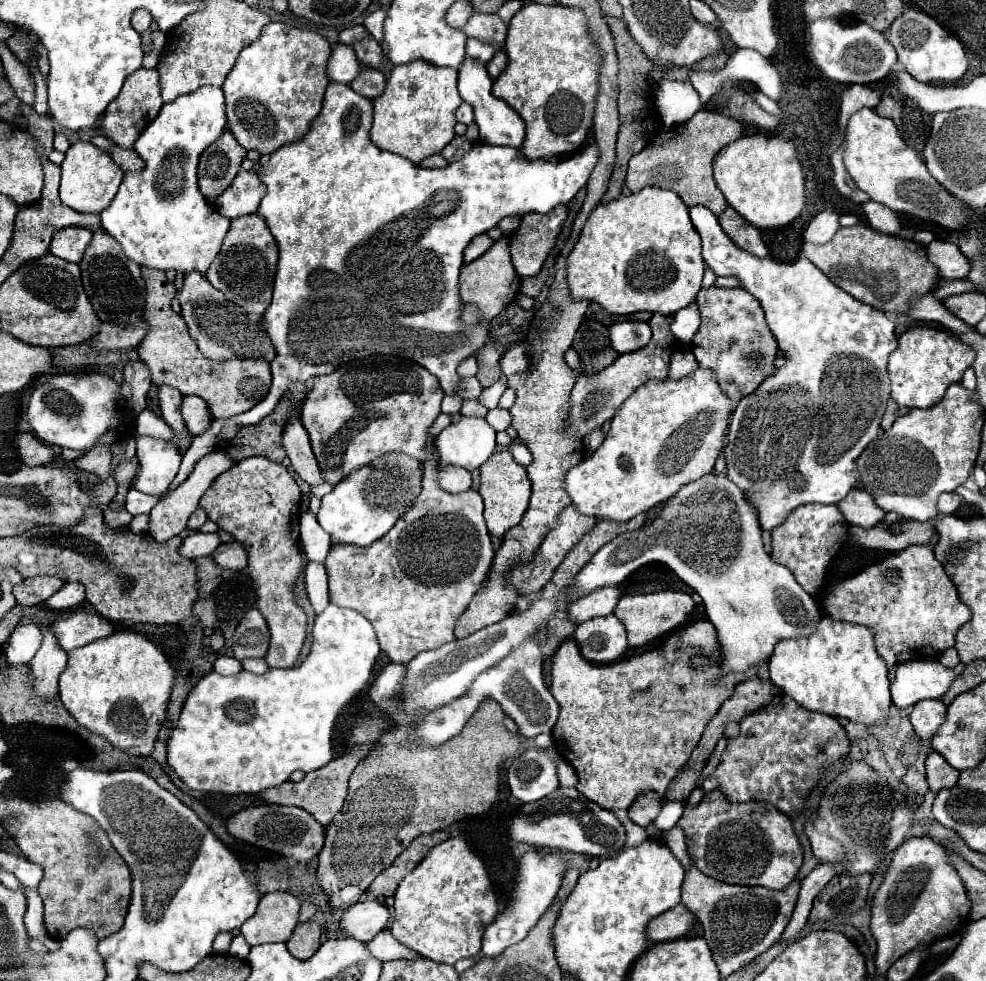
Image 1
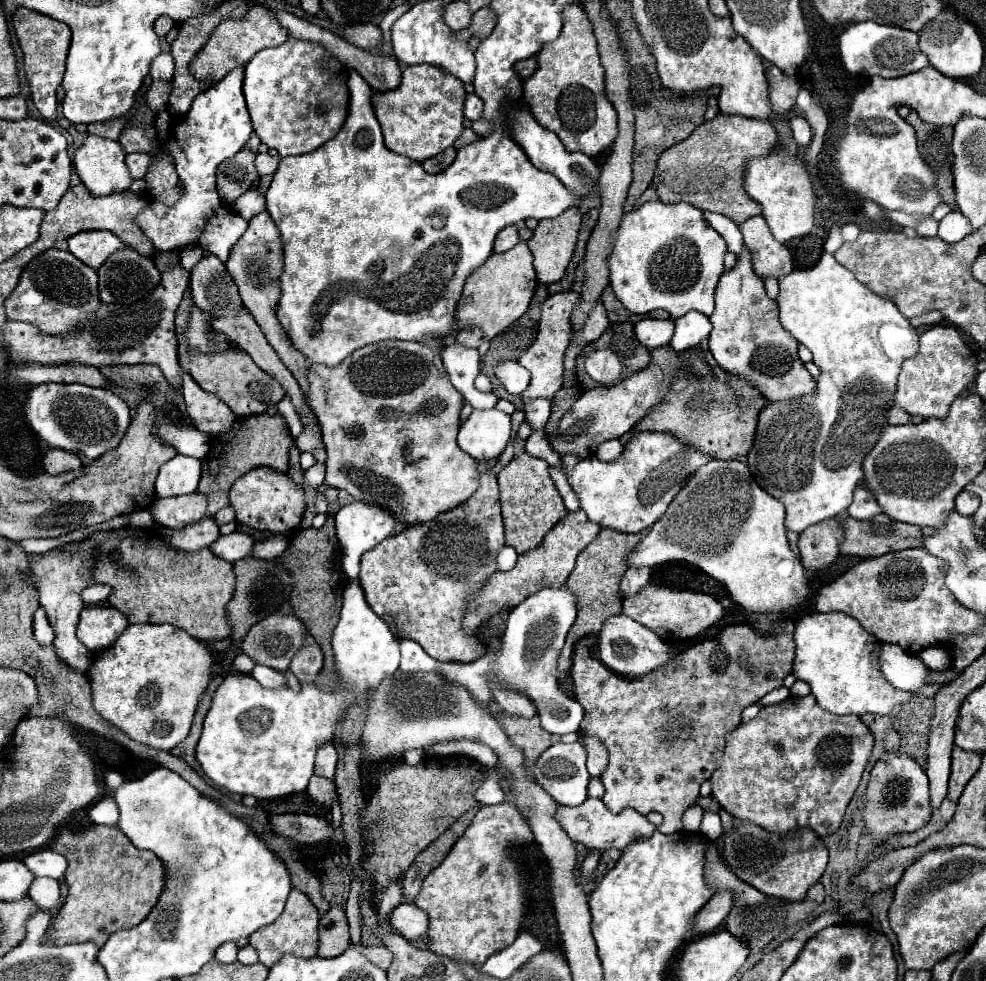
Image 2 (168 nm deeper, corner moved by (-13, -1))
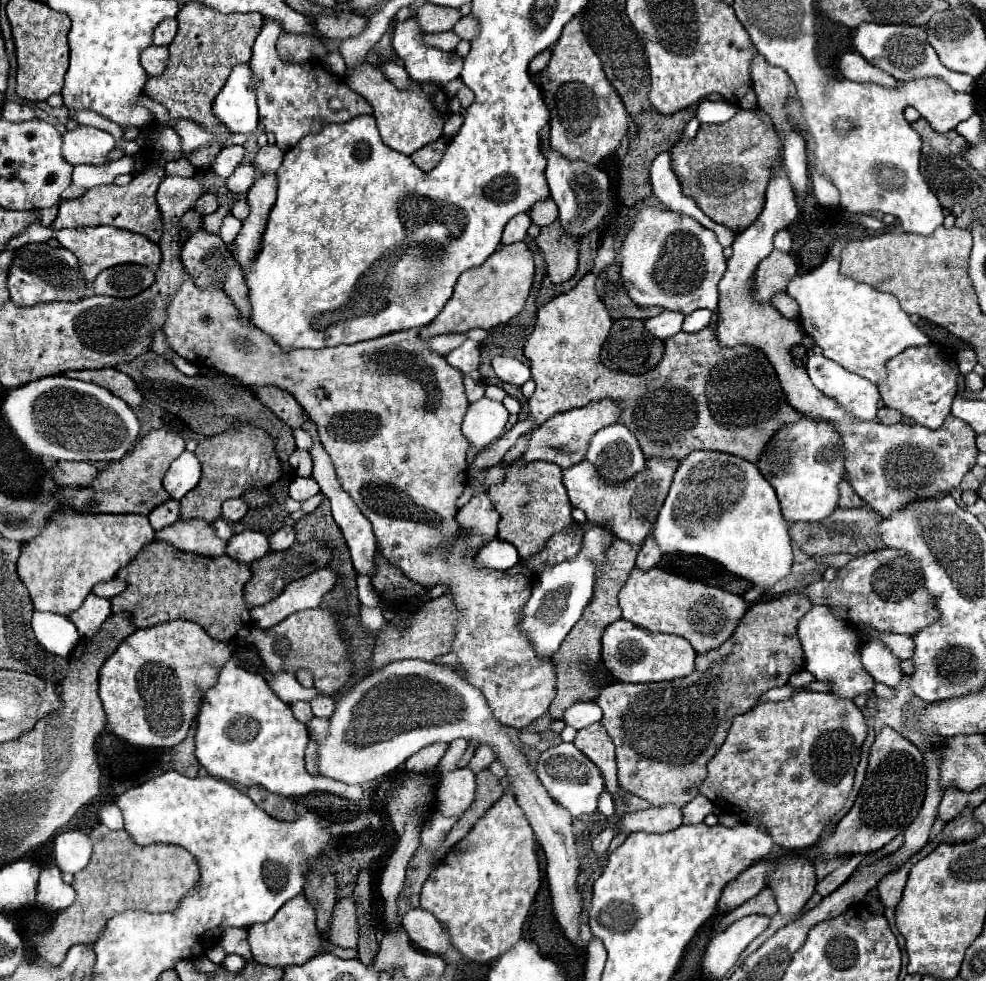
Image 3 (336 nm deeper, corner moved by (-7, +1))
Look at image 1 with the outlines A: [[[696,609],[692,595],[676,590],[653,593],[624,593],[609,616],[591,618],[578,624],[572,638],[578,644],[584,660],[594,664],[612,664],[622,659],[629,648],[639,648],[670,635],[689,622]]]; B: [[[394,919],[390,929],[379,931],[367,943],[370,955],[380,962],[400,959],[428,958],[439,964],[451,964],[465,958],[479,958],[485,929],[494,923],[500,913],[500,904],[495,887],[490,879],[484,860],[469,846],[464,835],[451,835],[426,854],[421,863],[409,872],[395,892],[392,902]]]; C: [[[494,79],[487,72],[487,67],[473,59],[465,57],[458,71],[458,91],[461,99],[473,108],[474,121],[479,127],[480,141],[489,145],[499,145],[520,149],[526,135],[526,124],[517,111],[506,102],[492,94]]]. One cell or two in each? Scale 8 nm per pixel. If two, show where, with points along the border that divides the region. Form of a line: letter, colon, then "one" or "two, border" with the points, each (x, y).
A: two, border (612, 614), (624, 626), (627, 643), (630, 647)
B: two, border (390, 929), (390, 933), (400, 943), (413, 949), (420, 956)
C: one

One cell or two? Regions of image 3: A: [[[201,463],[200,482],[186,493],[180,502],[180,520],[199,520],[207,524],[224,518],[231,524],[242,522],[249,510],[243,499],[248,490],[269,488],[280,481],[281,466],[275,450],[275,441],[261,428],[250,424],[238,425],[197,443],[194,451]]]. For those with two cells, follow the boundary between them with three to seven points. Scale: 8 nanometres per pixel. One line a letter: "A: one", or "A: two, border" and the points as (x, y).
A: two, border (242, 498), (233, 497), (227, 499), (220, 507), (221, 517)

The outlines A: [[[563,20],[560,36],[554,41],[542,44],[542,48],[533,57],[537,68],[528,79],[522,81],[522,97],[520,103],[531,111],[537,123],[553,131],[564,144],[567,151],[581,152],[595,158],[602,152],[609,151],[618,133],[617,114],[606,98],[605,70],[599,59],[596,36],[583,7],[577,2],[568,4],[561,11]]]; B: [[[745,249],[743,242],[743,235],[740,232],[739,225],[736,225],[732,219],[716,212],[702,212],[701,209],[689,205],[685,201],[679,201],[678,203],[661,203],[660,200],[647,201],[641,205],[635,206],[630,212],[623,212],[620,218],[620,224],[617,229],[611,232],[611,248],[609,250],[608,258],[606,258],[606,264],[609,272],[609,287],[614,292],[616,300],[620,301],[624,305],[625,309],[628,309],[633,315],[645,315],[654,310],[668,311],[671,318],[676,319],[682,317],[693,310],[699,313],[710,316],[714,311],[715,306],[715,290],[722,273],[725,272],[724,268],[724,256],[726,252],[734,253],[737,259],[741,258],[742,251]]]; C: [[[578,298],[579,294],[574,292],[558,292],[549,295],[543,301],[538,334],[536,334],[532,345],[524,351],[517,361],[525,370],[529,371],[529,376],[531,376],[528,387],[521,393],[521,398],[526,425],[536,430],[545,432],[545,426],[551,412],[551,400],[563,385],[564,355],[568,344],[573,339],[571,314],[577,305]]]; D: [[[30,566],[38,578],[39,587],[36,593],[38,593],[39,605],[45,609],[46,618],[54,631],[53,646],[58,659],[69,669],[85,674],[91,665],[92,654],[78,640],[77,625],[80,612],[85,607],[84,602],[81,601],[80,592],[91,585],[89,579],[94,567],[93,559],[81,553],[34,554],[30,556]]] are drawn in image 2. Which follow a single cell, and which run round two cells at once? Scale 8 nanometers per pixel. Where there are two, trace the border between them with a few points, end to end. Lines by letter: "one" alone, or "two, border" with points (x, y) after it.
A: one
B: two, border (704, 212), (703, 218), (719, 234), (727, 250)
C: two, border (550, 400), (544, 397), (536, 398), (528, 406), (526, 412)
D: one

